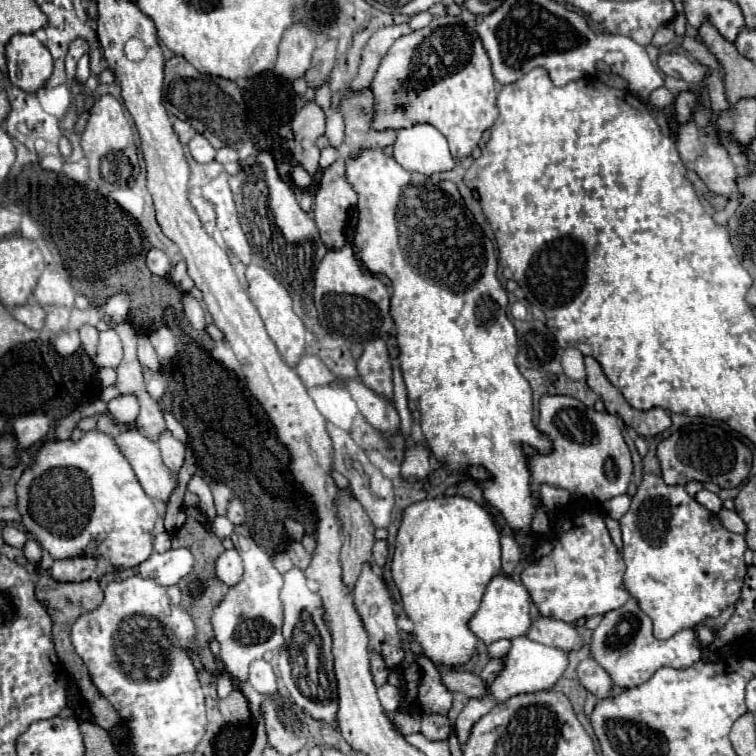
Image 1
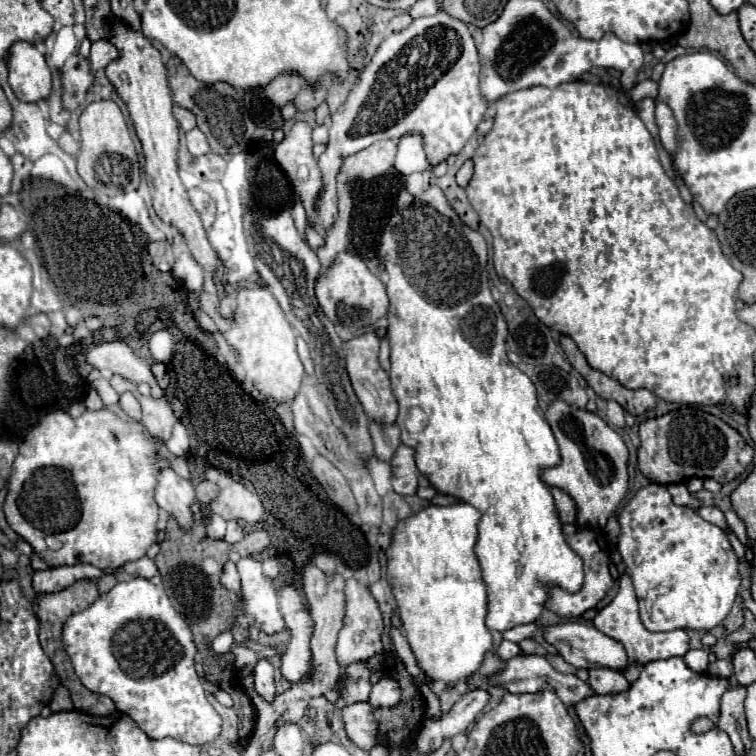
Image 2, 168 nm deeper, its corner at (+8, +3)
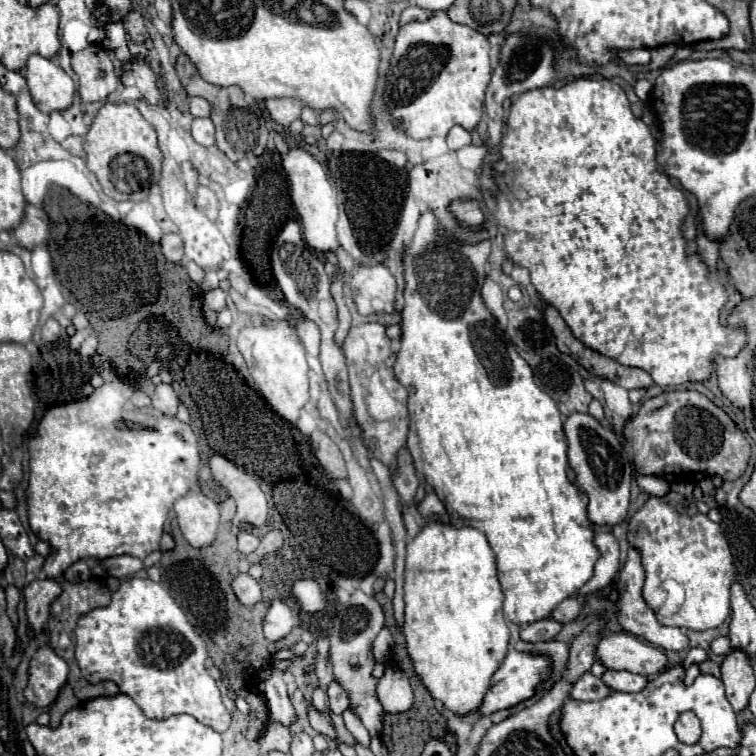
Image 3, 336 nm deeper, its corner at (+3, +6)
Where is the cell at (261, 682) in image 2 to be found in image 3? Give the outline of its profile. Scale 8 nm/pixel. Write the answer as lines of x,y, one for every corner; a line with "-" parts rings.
272,669
270,677
264,681
264,697
268,701
272,721
276,721
284,727
290,727
292,723
296,723
298,715
290,703
286,683
282,681
282,671

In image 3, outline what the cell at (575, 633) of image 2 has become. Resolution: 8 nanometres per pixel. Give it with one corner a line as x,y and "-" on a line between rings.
604,633
596,655
608,669
624,669
646,677
654,677
668,667
664,649
654,647
630,633

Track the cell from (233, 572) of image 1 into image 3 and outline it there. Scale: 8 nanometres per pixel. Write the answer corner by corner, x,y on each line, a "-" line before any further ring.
242,573
234,579
232,583
234,587
234,593
238,597
238,601
246,607
252,607
256,605
258,601
262,601
262,589
260,589
260,583
256,579
252,579
248,573

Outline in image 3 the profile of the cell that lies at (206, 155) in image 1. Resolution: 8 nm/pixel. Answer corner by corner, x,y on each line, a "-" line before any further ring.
194,119
192,121
192,137
200,145
214,145
214,125
210,119

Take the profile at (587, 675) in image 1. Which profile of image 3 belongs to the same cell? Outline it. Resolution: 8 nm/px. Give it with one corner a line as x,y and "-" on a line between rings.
608,669
608,671
604,673
602,681
604,681
610,689
614,689
614,691
630,691
630,693
634,693
634,691
642,691
642,689
646,687
648,677
644,677
644,675
634,675
634,673
628,673
628,671
610,671
610,669

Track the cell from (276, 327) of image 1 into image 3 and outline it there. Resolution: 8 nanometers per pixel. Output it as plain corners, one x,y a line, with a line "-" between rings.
268,323
266,327
250,325
238,337
238,349
250,369
260,395
288,423
296,423
300,409
308,401
308,363
304,345
288,323

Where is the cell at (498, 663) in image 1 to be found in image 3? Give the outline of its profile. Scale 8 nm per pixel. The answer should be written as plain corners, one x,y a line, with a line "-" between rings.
542,619
542,621
534,621
526,625
520,631
520,637
524,641
552,641
560,633
560,629
562,629
562,623
554,619

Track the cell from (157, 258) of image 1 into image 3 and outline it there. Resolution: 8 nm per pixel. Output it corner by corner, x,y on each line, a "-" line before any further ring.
168,233
168,235
162,237
160,245
162,245
162,253
164,253
164,257
168,261
178,263
184,257
184,243
182,243
182,237
180,235

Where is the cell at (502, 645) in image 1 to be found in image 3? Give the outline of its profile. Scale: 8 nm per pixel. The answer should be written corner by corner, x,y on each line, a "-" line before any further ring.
574,595
574,597
568,597
568,599
564,599
558,607
556,607
556,611
550,615
552,619
556,619
556,621
562,621
562,623
568,623
568,621
572,621
578,613
580,613
580,609
582,609
582,605
586,603
586,595

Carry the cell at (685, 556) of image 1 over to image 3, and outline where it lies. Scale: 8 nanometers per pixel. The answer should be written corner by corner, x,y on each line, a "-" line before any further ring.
650,497
648,501
646,501
646,505
632,517
632,521
630,521
630,531
628,531
628,541
630,541
630,545
632,547
636,547
636,549
640,549
640,553
642,553
642,565
644,565
644,571
646,571
646,583
644,583
644,597
646,597
646,601
648,601
648,605
654,609
654,611
658,611
662,605
665,604
666,595
672,594
677,596
678,600
678,592
667,592
664,586
662,586
662,581
671,581
674,584
677,584
679,587
682,585
684,589
686,589
686,605
684,602
682,607
676,611
676,615
668,615
668,617
664,617
664,623
666,625
672,625
672,627
684,627
684,629
692,629
692,631
706,631
706,629
716,629
716,627
720,627
724,621
726,621
726,617
730,615
730,585
732,585
732,577
734,577
734,565
732,565
732,553
730,553
730,549
728,549
728,543
726,543
726,539
724,539
724,533
722,533
722,529
720,529
720,525
718,523
714,523
714,521
710,521
706,515
702,515
702,513
696,513
694,517
690,517
690,515
678,515
678,511
676,509
672,509
668,503
664,503
660,497

